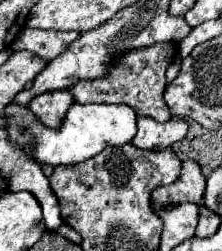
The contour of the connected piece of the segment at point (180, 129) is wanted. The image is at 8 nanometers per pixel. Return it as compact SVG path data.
M138 118L138 134L132 138L132 144L142 150L164 150L174 142L180 142L188 132L186 120L168 120L164 124L152 118Z

